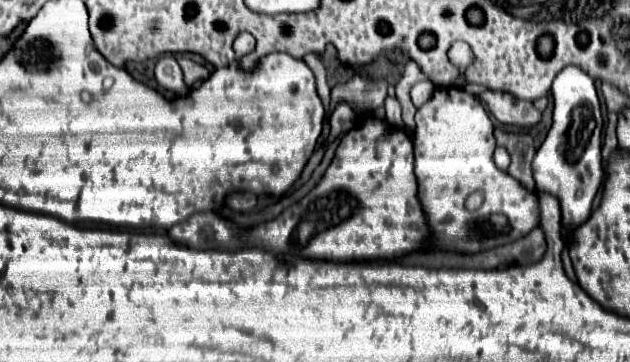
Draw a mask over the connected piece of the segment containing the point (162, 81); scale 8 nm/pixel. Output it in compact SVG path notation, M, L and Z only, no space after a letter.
M162 56L158 60L158 64L156 64L156 82L162 88L174 92L176 96L184 96L184 94L190 92L190 88L186 86L186 82L182 78L182 70L180 70L174 56Z

